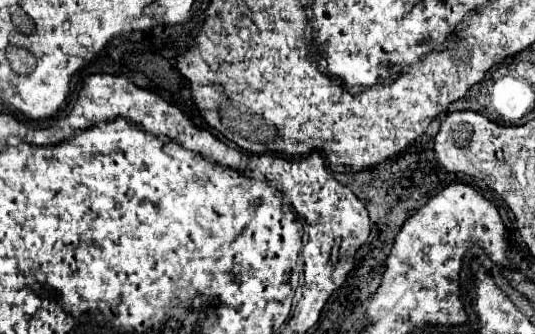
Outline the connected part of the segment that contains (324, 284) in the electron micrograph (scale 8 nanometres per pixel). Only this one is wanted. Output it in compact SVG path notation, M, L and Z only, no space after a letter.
M317 151L299 159L285 159L281 155L255 155L249 159L249 167L251 171L261 171L261 175L265 175L271 185L283 189L289 197L291 207L305 219L305 287L297 307L323 309L333 289L337 289L353 269L355 251L369 237L369 215L365 205L355 197L351 189L331 177L323 157Z

